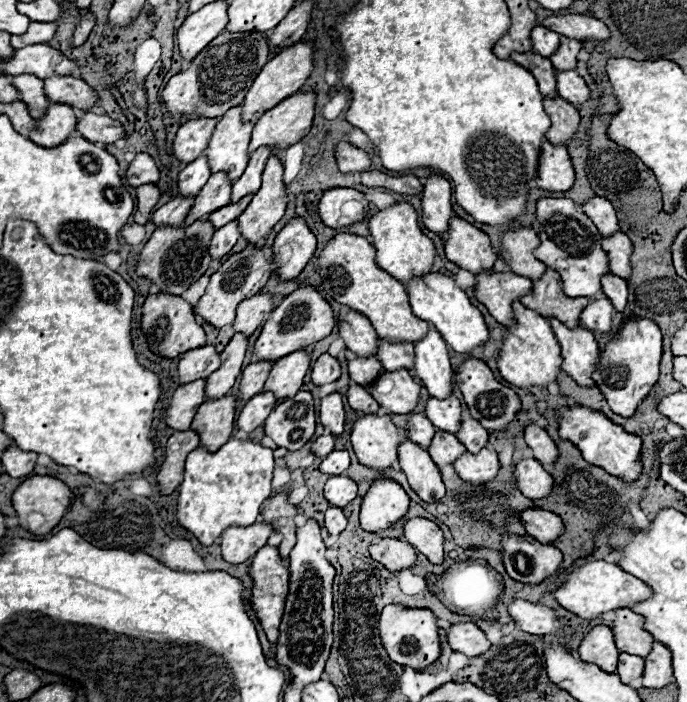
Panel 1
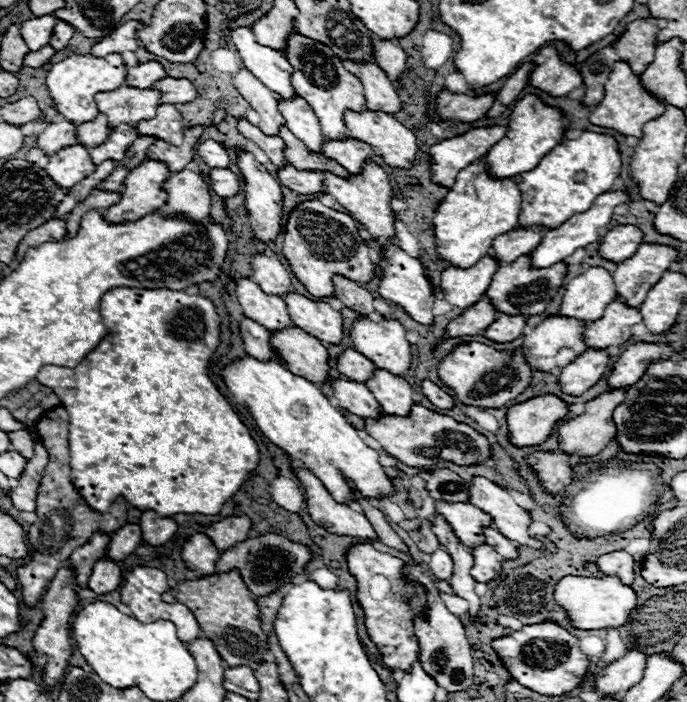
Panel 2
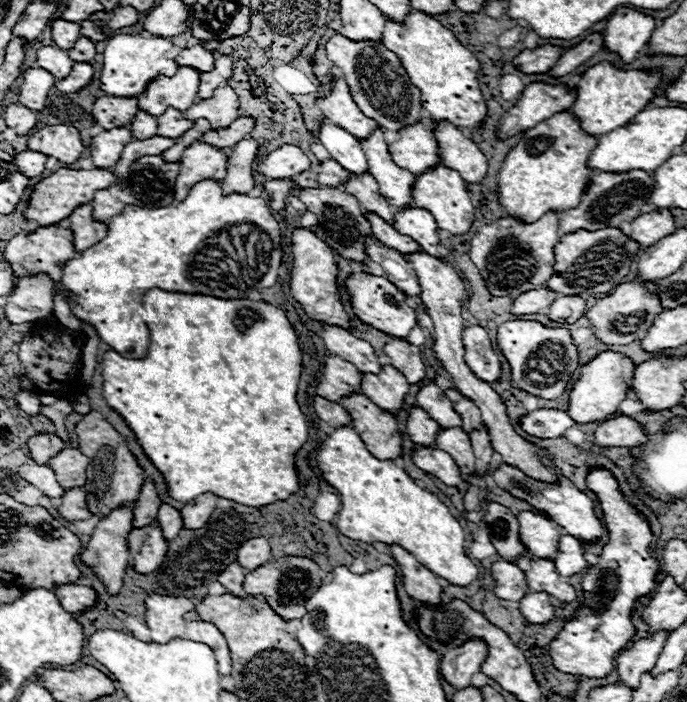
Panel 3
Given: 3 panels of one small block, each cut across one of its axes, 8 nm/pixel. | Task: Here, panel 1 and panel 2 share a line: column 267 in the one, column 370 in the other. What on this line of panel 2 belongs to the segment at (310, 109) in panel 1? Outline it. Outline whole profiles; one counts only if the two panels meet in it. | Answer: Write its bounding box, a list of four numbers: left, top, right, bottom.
[346,112,418,168]

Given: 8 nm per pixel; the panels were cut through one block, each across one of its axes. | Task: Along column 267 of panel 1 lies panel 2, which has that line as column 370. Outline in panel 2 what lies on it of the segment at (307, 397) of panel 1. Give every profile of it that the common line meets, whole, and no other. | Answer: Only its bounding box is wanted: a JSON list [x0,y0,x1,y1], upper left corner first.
[366,404,490,468]

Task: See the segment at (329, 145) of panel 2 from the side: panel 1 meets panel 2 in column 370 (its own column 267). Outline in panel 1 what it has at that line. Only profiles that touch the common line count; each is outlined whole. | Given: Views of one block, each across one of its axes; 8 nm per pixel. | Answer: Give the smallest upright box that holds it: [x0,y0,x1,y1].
[230,148,272,204]

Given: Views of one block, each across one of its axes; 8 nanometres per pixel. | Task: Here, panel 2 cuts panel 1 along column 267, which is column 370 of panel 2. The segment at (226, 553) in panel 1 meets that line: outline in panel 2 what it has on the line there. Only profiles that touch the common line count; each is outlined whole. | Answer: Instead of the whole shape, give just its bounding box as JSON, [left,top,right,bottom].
[296,468,378,542]

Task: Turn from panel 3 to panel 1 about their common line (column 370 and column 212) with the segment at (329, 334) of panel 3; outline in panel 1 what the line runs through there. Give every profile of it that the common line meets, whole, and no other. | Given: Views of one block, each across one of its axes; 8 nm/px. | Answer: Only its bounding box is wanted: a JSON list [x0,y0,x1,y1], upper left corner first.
[178,346,220,384]

